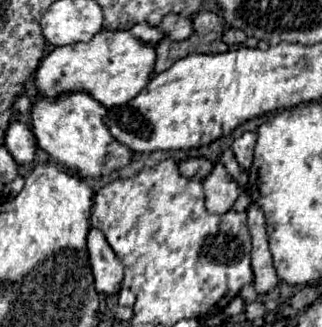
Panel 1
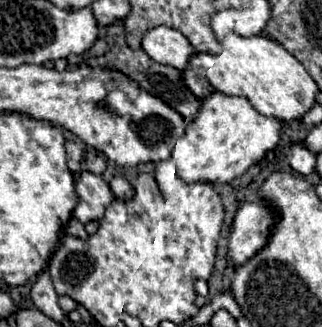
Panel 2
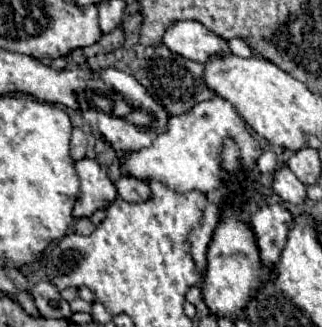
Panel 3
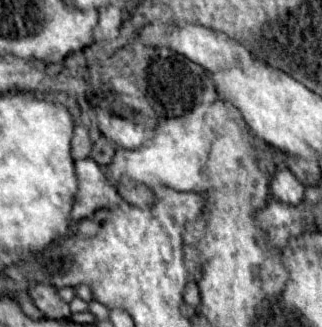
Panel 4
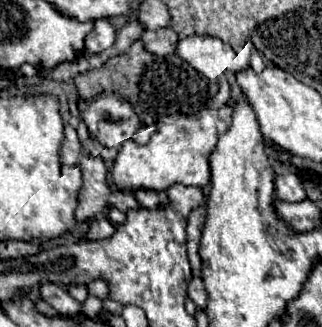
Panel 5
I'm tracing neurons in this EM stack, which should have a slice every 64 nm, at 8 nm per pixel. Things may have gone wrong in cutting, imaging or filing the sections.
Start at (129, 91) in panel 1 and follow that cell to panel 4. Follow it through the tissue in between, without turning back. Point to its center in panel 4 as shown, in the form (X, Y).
(285, 115)

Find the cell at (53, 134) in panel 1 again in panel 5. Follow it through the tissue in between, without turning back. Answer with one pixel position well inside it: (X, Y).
(180, 152)

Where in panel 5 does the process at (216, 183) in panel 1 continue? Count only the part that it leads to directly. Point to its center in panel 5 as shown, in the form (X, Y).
(96, 193)

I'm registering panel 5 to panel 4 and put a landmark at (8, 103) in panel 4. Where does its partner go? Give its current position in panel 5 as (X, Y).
(0, 107)

